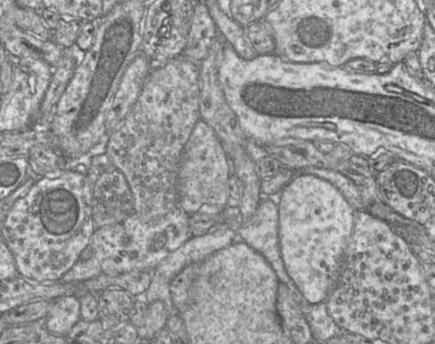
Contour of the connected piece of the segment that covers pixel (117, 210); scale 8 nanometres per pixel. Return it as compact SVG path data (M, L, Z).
M104 171L93 185L92 216L95 227L110 226L134 213L134 197L123 173Z

